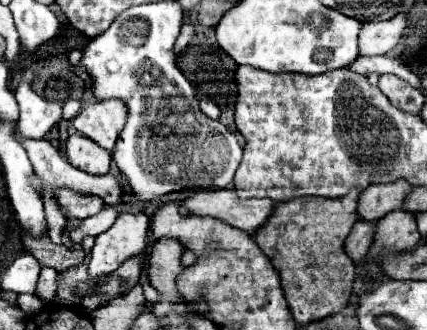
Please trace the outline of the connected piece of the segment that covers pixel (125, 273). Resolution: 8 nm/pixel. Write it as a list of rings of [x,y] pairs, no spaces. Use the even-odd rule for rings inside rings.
[[[137,254],[137,256],[131,256],[127,258],[119,268],[117,268],[117,274],[125,280],[125,288],[123,292],[127,292],[129,288],[133,288],[141,276],[141,266],[145,262],[145,254]]]

